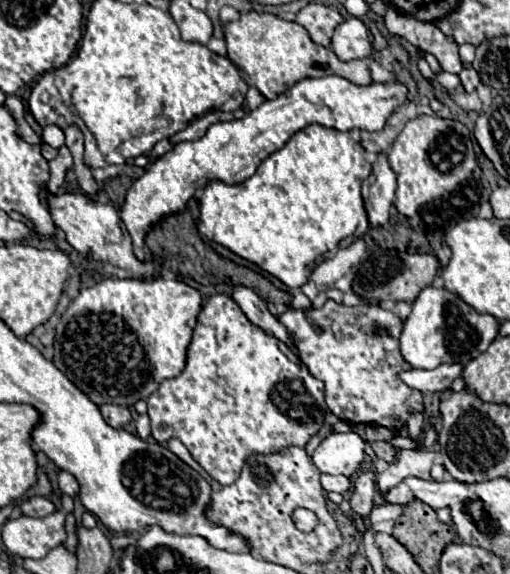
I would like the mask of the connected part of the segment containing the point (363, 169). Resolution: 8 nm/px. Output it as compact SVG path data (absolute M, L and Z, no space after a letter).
M309 125L309 127L301 129L301 131L297 131L297 133L285 143L283 149L271 153L271 155L257 167L255 175L249 177L249 179L245 179L243 183L227 185L227 183L223 183L223 181L209 181L209 183L205 185L205 191L203 191L203 197L201 197L201 205L199 205L201 213L199 213L199 219L197 219L197 231L199 231L201 237L205 237L205 239L209 239L209 241L215 241L215 243L219 243L219 245L231 249L235 255L239 255L239 257L243 257L243 259L247 259L247 261L259 265L263 271L271 273L273 277L277 277L279 281L283 281L287 287L301 287L301 285L309 279L313 267L317 265L317 263L315 263L317 257L321 257L321 255L325 255L327 251L335 249L341 239L353 235L355 229L357 229L357 219L359 219L359 223L365 219L363 199L361 199L361 195L359 195L359 199L357 199L357 191L361 191L361 183L371 175L371 165L365 161L363 153L365 153L365 149L360 142L353 141L353 139L349 137L349 133L341 133L341 131L335 131L335 129L327 129L327 127L321 127L321 125Z

